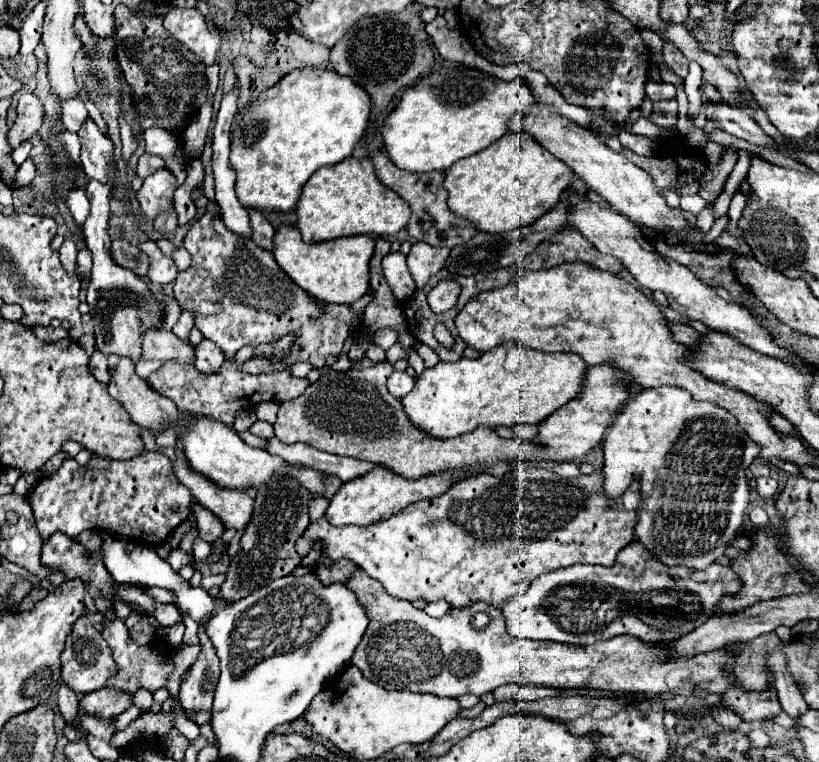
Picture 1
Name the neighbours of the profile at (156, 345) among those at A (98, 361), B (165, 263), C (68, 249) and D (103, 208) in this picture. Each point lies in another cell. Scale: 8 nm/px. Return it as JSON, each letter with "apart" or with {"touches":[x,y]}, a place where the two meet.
{"A":"apart","B":"apart","C":"apart","D":{"touches":[142,339]}}

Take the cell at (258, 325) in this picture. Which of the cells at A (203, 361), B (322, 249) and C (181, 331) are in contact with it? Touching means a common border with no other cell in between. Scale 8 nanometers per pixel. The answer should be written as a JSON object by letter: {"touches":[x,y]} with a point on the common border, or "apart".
{"A":{"touches":[216,345]},"B":{"touches":[292,279]},"C":{"touches":[190,312]}}

